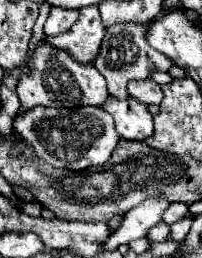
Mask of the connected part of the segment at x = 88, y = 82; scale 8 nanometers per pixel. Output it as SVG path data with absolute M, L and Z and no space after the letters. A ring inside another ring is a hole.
M42 39L38 43L32 57L28 59L28 71L24 73L24 77L20 77L16 93L22 103L18 115L22 115L24 111L28 111L34 105L70 107L70 109L78 107L78 105L100 107L108 95L106 81L96 71L94 65L82 65L82 63L74 61L74 57L70 57L70 53L66 53L66 49L54 49L54 45L50 45L46 39Z

